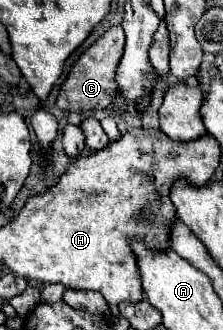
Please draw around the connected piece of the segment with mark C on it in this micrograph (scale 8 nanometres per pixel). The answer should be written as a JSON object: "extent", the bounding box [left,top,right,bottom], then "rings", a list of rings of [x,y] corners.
{"extent":[57,26,125,112],"rings":[[[121,26],[109,28],[71,68],[67,80],[61,86],[57,106],[67,112],[89,112],[89,110],[107,110],[113,102],[113,96],[117,92],[115,72],[117,64],[123,56],[125,46],[125,32]]]}

